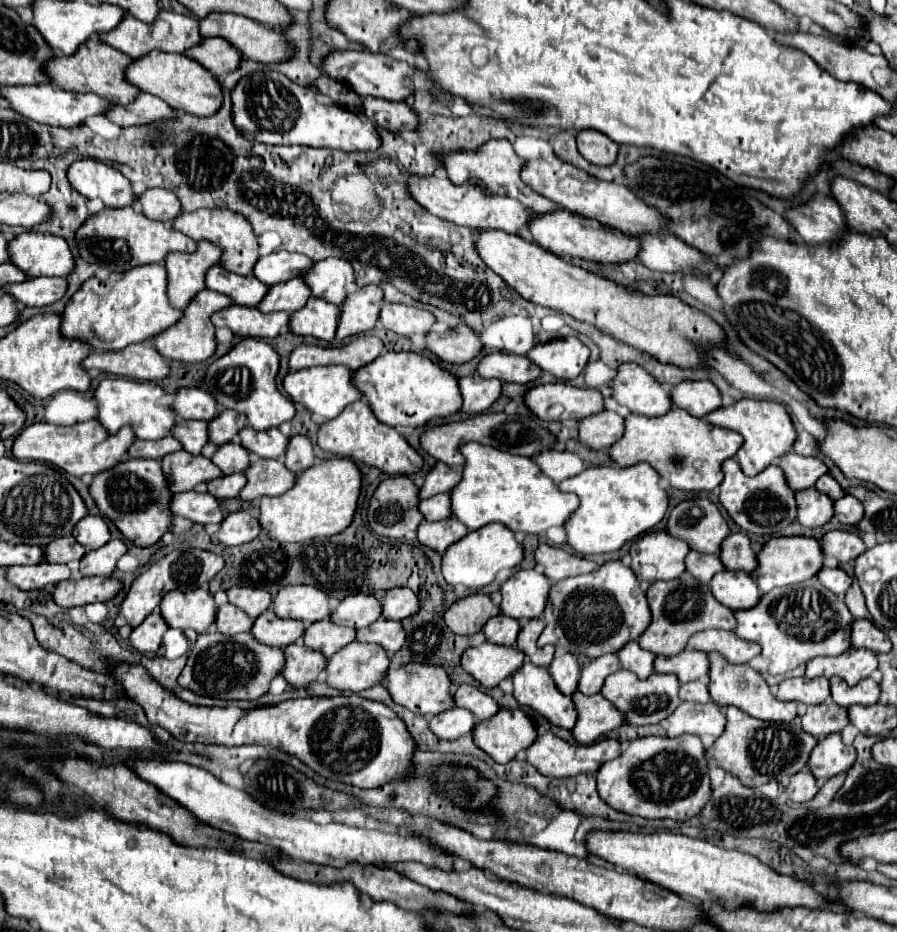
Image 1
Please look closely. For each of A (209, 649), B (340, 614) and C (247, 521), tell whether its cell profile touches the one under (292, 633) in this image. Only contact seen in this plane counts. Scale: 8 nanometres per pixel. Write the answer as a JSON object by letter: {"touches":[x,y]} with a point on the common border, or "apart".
{"A":{"touches":[265,643]},"B":"apart","C":"apart"}

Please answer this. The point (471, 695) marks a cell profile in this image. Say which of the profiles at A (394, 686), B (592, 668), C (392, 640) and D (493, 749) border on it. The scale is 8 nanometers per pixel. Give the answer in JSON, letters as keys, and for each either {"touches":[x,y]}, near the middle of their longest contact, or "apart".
{"A":{"touches":[453,697]},"B":"apart","C":"apart","D":{"touches":[490,717]}}

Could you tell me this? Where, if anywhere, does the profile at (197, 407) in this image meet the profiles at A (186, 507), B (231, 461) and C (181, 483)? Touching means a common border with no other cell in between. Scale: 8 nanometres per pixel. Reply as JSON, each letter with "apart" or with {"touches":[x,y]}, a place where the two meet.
{"A":"apart","B":"apart","C":"apart"}

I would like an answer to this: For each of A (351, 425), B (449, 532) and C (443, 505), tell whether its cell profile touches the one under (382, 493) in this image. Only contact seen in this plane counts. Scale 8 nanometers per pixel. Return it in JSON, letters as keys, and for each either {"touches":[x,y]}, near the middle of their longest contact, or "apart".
{"A":{"touches":[397,475]},"B":{"touches":[418,525]},"C":{"touches":[420,511]}}

